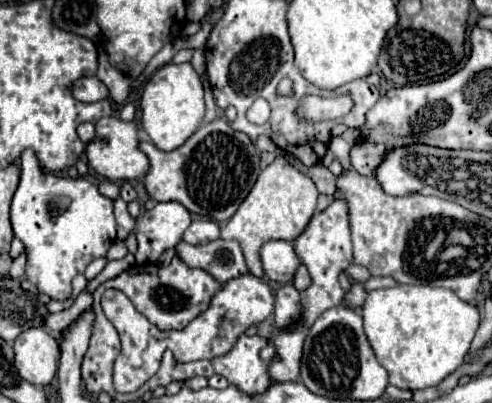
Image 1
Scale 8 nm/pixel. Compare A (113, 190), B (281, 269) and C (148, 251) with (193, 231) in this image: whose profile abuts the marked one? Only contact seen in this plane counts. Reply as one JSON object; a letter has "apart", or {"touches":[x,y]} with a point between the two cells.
{"A":"apart","B":"apart","C":{"touches":[187,228]}}

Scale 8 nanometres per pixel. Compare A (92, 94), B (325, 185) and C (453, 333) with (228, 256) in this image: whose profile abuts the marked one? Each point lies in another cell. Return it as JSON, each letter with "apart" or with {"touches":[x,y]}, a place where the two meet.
{"A":"apart","B":"apart","C":"apart"}

